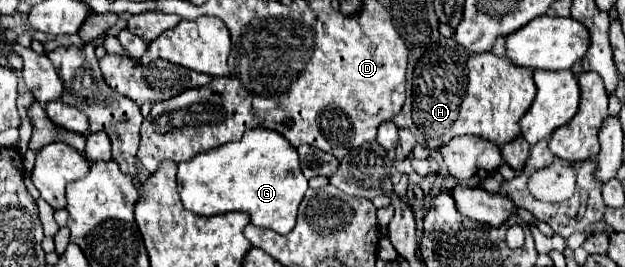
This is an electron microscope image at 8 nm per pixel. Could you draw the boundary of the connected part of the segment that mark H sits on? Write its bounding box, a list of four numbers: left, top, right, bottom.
[413,40,537,148]

